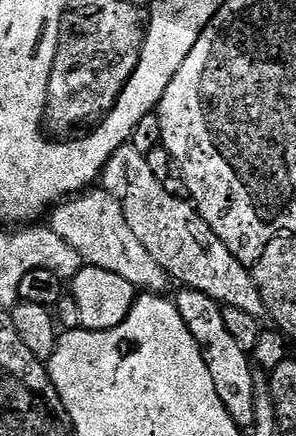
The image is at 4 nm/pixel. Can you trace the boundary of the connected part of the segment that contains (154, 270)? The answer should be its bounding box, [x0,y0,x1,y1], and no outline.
[50,188,169,295]

